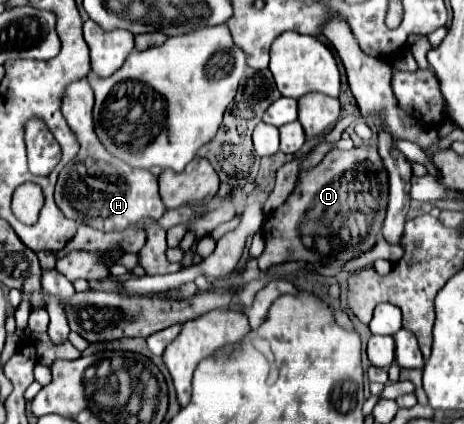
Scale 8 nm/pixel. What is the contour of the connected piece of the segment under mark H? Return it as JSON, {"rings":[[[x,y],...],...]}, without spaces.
{"rings":[[[80,78],[66,86],[62,96],[62,116],[66,118],[72,134],[80,144],[78,156],[62,168],[56,184],[56,204],[64,212],[66,218],[76,220],[78,224],[92,226],[102,232],[120,232],[132,224],[138,224],[144,218],[158,220],[166,206],[158,196],[158,178],[150,170],[130,168],[122,160],[108,156],[100,140],[94,134],[92,122],[92,104],[94,92],[88,84],[88,78]]]}

